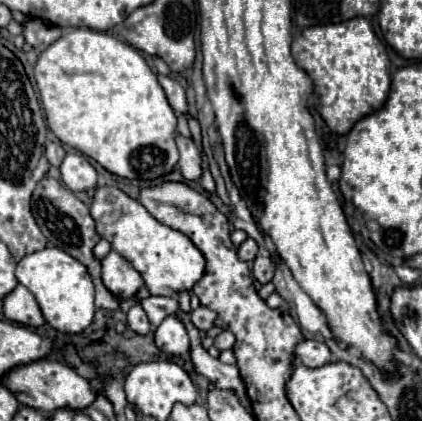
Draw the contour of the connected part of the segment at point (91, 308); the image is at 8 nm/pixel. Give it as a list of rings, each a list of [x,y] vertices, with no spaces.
[[[46,247],[42,251],[26,255],[16,267],[16,277],[36,297],[46,323],[52,325],[56,331],[80,333],[92,323],[96,313],[92,279],[86,267],[62,249]]]

